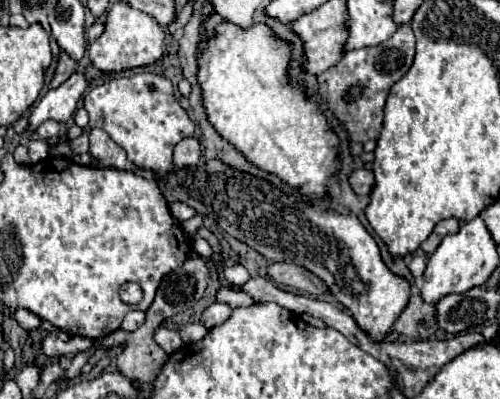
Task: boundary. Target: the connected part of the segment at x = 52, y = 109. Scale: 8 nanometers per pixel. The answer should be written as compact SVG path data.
M82 74L70 76L60 88L50 90L38 106L32 108L28 116L28 126L26 132L36 132L36 128L46 122L46 120L56 120L56 122L66 122L78 108L78 102L82 94L86 92L86 80Z

